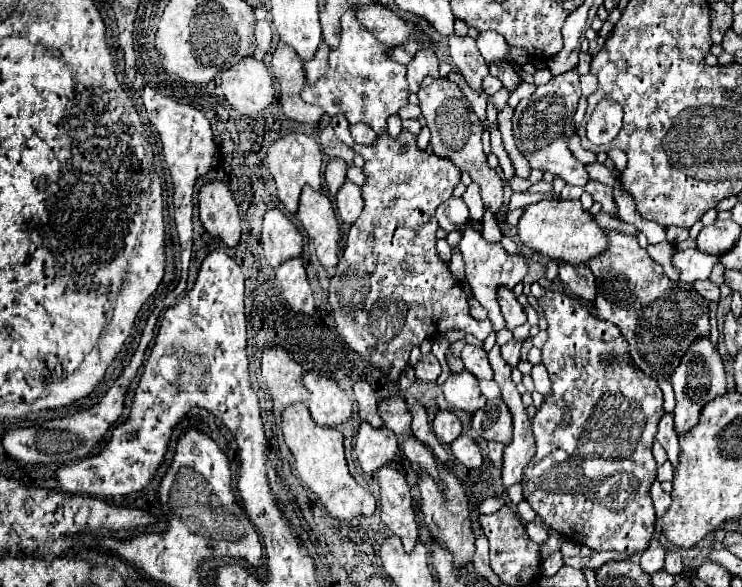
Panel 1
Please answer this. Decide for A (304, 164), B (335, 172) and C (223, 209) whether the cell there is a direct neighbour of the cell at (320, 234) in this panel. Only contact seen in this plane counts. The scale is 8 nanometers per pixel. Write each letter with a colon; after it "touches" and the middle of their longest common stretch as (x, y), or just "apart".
A: touches (303, 190)
B: touches (327, 194)
C: apart

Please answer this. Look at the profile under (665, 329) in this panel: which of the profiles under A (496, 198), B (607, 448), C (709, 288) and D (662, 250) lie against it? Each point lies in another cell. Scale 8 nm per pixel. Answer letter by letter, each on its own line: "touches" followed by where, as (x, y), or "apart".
A: apart
B: touches (627, 345)
C: touches (698, 292)
D: touches (656, 261)

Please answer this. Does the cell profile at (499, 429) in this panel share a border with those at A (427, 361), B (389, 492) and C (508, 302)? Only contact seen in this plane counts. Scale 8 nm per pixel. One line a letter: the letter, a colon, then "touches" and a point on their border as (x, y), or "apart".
A: apart
B: apart
C: apart

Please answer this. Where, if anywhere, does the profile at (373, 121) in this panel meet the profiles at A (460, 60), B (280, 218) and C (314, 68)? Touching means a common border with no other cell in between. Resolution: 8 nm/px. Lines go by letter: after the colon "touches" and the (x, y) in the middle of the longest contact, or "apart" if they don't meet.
A: apart
B: apart
C: touches (325, 72)

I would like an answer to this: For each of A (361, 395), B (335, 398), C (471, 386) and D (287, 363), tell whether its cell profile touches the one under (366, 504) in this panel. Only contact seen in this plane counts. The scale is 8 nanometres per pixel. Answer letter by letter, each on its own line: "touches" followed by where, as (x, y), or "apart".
A: apart
B: touches (316, 422)
C: apart
D: touches (296, 402)

